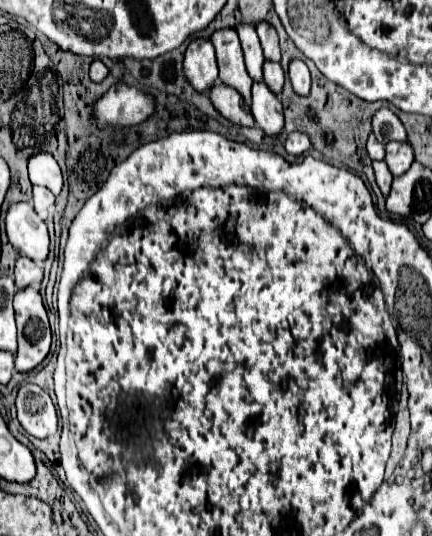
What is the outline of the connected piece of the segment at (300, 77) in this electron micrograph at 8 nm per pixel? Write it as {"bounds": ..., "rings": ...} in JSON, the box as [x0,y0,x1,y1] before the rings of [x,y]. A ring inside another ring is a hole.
{"bounds":[288,60,310,96],"rings":[[[292,60],[290,62],[288,76],[290,76],[290,82],[292,82],[294,90],[300,96],[306,96],[310,92],[310,70],[302,60]]]}

